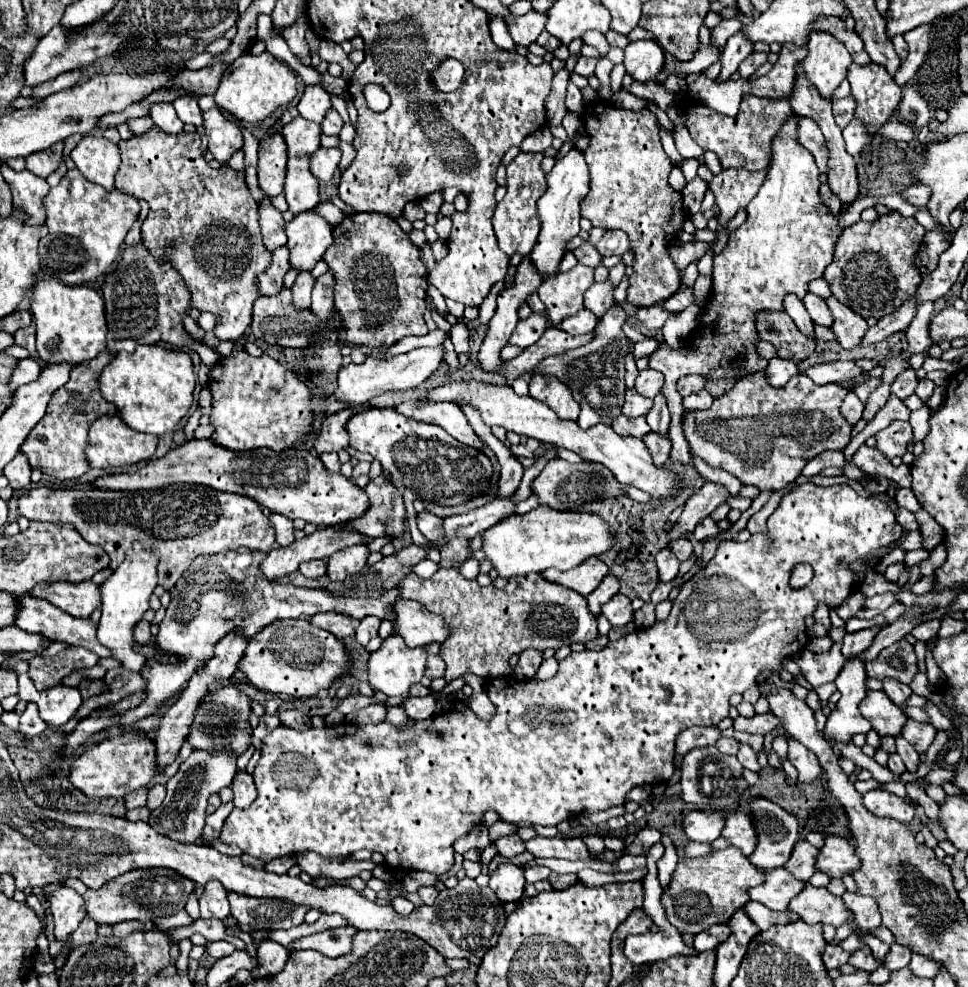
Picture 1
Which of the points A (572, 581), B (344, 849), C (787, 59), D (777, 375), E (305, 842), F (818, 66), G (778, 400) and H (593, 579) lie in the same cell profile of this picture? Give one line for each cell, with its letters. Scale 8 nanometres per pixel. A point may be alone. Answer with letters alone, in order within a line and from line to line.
A H
B E
C
D
F
G

